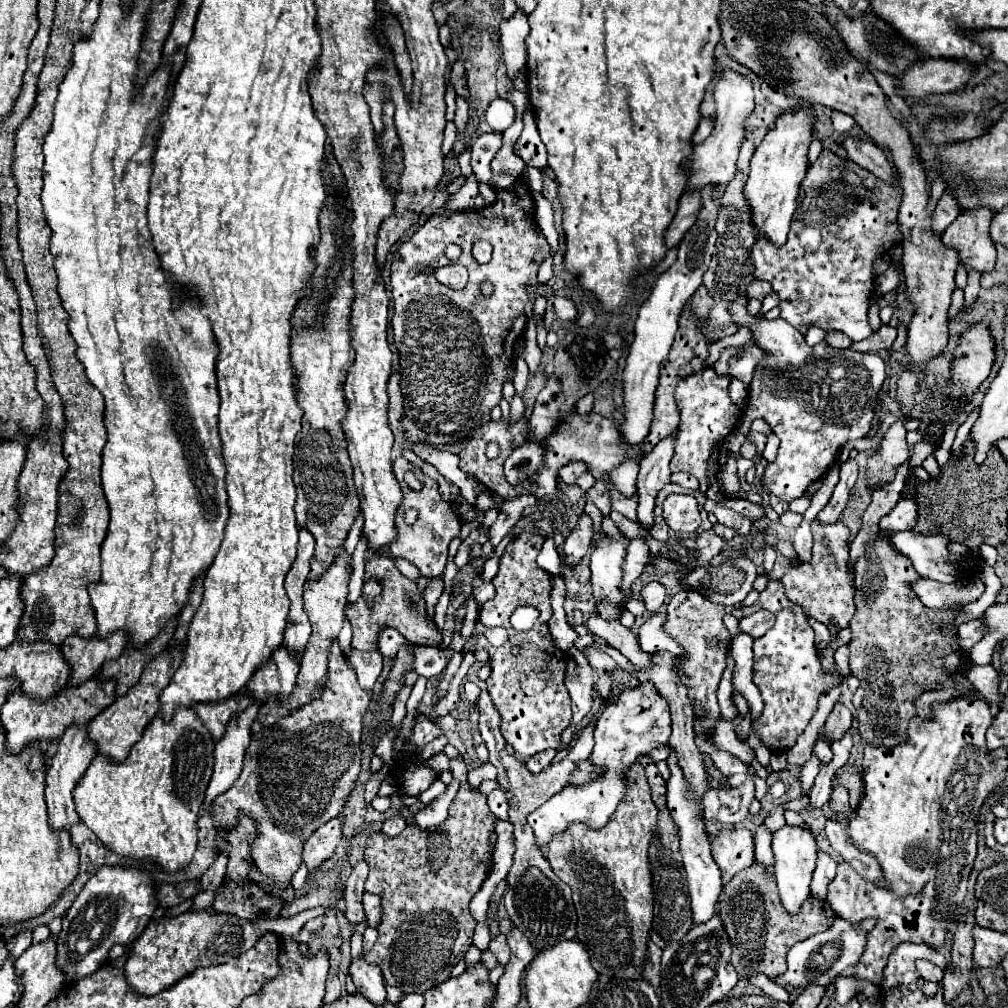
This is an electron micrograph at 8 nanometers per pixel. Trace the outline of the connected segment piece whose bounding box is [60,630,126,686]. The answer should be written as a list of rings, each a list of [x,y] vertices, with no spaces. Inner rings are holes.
[[[118,630],[106,638],[98,638],[98,636],[78,638],[76,634],[66,638],[66,642],[62,642],[60,648],[72,668],[70,684],[76,686],[82,680],[84,682],[90,680],[100,670],[104,660],[108,656],[120,656],[124,646],[126,646],[126,634],[122,630]]]

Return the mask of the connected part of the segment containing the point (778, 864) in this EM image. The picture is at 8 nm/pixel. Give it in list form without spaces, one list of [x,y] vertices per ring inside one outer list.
[[[782,826],[772,834],[772,852],[774,852],[774,874],[778,880],[778,890],[784,908],[790,914],[796,914],[802,902],[810,896],[810,880],[816,866],[816,840],[810,826]]]

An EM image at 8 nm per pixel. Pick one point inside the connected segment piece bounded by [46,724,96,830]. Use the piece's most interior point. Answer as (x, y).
(75, 752)

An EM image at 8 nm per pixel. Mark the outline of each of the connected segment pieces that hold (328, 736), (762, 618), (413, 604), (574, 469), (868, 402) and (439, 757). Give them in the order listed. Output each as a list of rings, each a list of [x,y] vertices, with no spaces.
[[[334,640],[328,650],[328,674],[322,680],[322,694],[308,702],[306,706],[290,710],[288,716],[284,716],[278,726],[280,728],[266,728],[258,734],[252,734],[250,746],[246,748],[244,756],[244,768],[240,778],[234,782],[230,790],[220,794],[212,804],[212,820],[214,828],[220,826],[236,826],[240,816],[248,816],[256,822],[256,838],[250,840],[250,854],[254,858],[254,864],[260,868],[264,876],[274,880],[278,888],[286,888],[292,880],[294,872],[298,870],[302,862],[302,844],[308,840],[308,836],[324,826],[334,816],[340,816],[350,792],[356,786],[360,764],[362,764],[362,732],[364,722],[370,712],[372,704],[372,692],[362,690],[356,682],[354,670],[348,666],[344,652],[340,650],[338,642]]]
[[[756,612],[756,614],[752,614],[752,616],[746,616],[746,618],[742,618],[740,620],[740,630],[744,632],[744,634],[748,634],[748,636],[752,636],[752,638],[758,638],[758,636],[762,636],[770,626],[774,624],[774,616],[770,614],[770,612]]]
[[[380,554],[370,556],[366,560],[364,578],[378,578],[378,582],[382,584],[382,592],[372,600],[372,606],[364,600],[364,596],[360,596],[356,602],[346,602],[344,616],[352,624],[352,642],[350,642],[352,648],[370,652],[372,648],[376,648],[376,634],[386,626],[396,628],[414,646],[440,646],[442,634],[440,634],[436,622],[428,620],[426,602],[424,602],[422,592],[418,590],[418,586],[412,580],[404,578],[396,570],[396,566],[394,566],[394,562],[390,558],[380,556]]]
[[[572,462],[572,464],[566,464],[566,466],[562,466],[562,468],[558,470],[558,478],[560,478],[564,484],[572,486],[572,484],[576,482],[576,478],[578,478],[580,474],[584,474],[584,472],[586,472],[586,468],[584,468],[580,462]]]
[[[744,294],[730,302],[728,314],[736,326],[752,330],[756,346],[764,352],[748,386],[750,408],[744,410],[738,431],[747,435],[754,418],[770,424],[780,438],[780,448],[776,460],[764,468],[762,488],[784,502],[792,502],[830,470],[842,444],[868,434],[878,406],[878,392],[886,380],[886,364],[878,354],[862,354],[848,348],[836,350],[826,342],[808,346],[804,336],[786,320],[766,320],[748,314],[748,298]]]
[[[438,752],[436,756],[432,756],[430,760],[426,761],[426,765],[430,770],[438,770],[438,772],[448,770],[448,756],[444,752]]]

